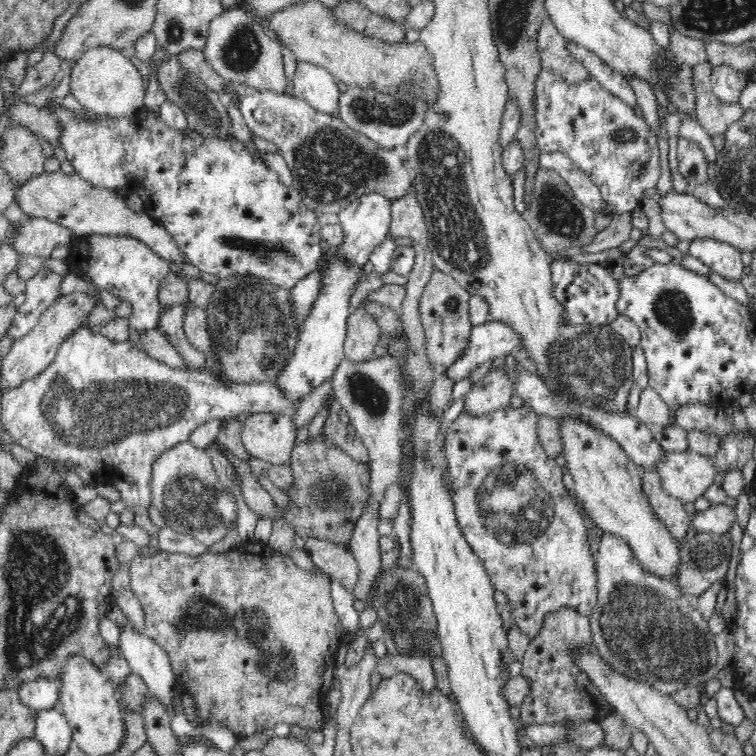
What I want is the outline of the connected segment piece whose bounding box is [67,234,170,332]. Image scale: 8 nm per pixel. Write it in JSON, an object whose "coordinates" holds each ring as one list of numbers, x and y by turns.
{"coordinates":[[128,234,75,236,71,240,70,249,67,262,74,274,89,278,95,288,106,290,132,306,129,318,131,329,144,332,158,328,161,310,158,293,162,280,170,271,168,260,160,258,150,246]]}

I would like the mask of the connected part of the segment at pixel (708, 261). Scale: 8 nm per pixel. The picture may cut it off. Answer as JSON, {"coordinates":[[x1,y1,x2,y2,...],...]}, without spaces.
{"coordinates":[[694,238,689,246,689,254,704,262,716,274,736,282,740,281,742,272,747,271,740,253,735,246,716,238]]}

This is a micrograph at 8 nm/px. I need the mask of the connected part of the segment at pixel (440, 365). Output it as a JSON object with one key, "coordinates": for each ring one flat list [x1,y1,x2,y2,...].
{"coordinates":[[432,270,428,284,418,302,421,315,421,326,425,331,425,348,434,372,442,375,446,369,462,356,470,344,472,322,469,316,470,293,459,285,451,275,441,270]]}

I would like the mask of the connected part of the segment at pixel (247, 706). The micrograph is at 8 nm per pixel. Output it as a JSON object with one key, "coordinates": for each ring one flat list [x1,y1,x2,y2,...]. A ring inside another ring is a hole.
{"coordinates":[[246,544,237,546,230,553,219,554,205,552,201,555,190,556,184,553,158,552,154,556,140,556,132,558,130,564,130,590,138,598,144,611,144,633,156,641,169,656,170,666,175,674,177,683,193,696,195,702,197,724,203,722,222,722,237,738,250,736,255,732,272,728,280,722,298,725,310,730,323,730,327,717,326,696,330,690,336,666,336,652,343,641,340,619,336,614,330,589,330,579,321,570,304,571,299,568,288,554,274,554,274,548,269,544]]}

